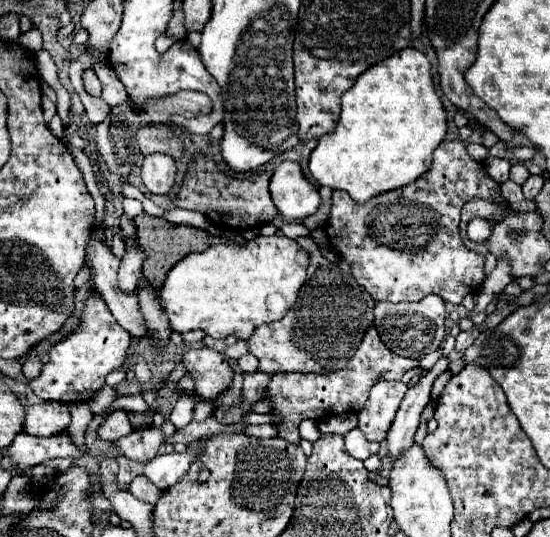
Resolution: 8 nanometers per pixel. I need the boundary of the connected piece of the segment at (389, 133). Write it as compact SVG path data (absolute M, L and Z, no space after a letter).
M408 47L366 69L342 95L340 119L332 133L326 133L318 139L318 145L310 153L308 169L318 185L346 191L356 203L364 203L378 193L404 187L426 173L432 163L432 151L442 143L444 135L446 113L432 85L430 63L424 53Z

